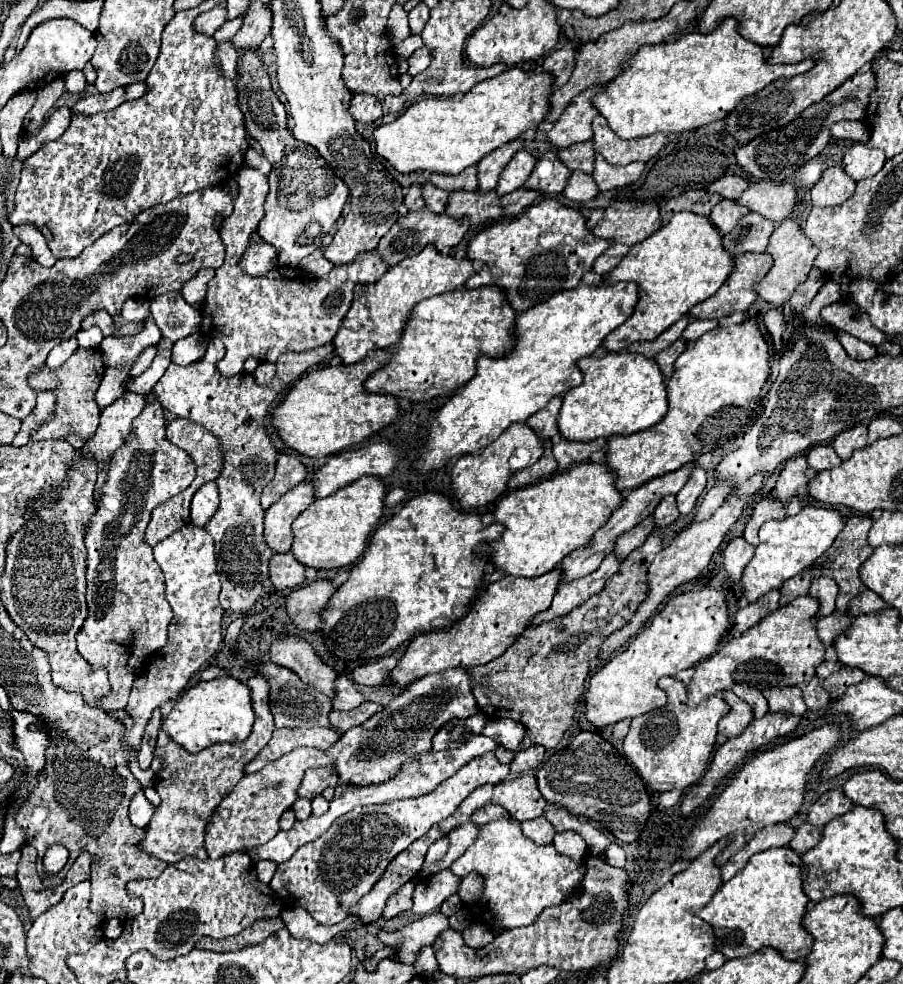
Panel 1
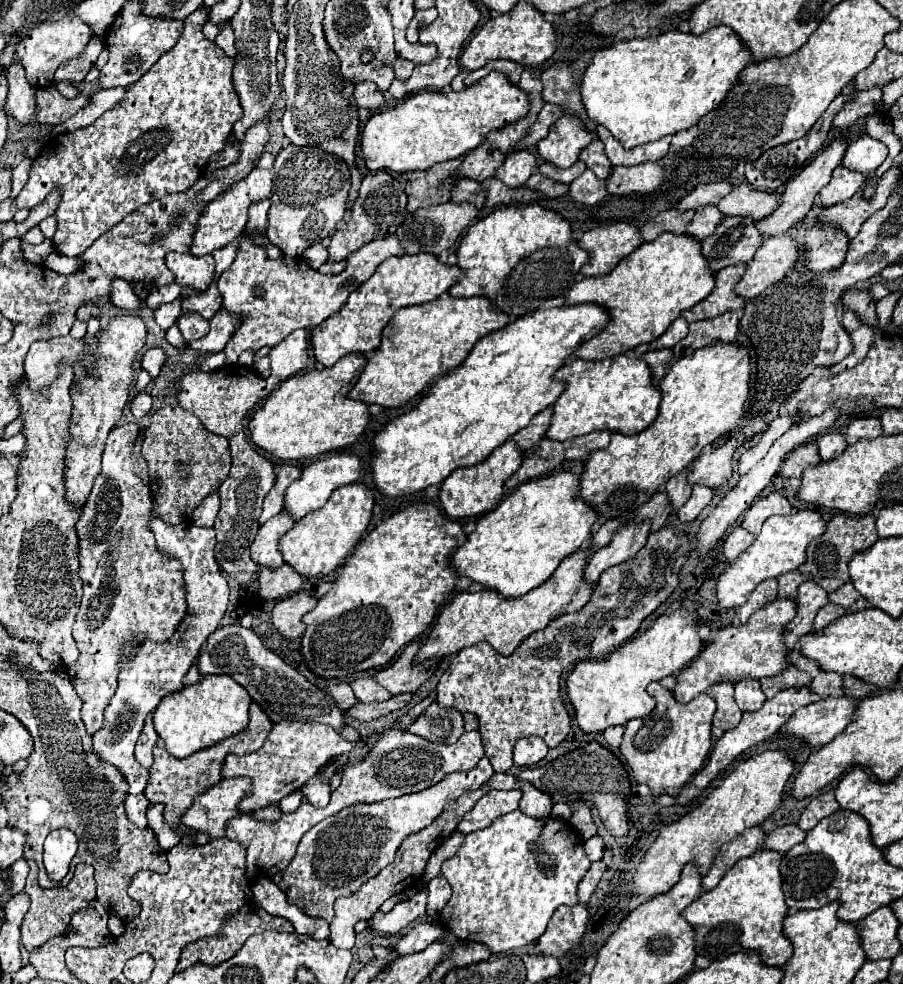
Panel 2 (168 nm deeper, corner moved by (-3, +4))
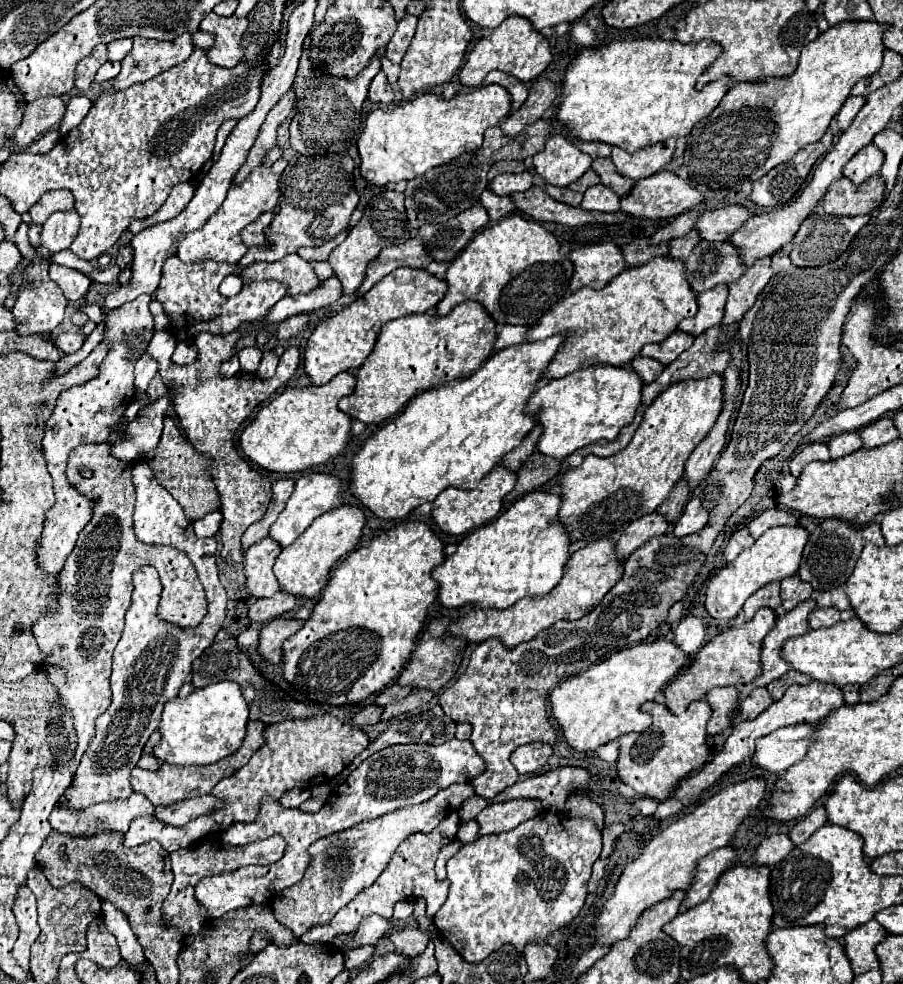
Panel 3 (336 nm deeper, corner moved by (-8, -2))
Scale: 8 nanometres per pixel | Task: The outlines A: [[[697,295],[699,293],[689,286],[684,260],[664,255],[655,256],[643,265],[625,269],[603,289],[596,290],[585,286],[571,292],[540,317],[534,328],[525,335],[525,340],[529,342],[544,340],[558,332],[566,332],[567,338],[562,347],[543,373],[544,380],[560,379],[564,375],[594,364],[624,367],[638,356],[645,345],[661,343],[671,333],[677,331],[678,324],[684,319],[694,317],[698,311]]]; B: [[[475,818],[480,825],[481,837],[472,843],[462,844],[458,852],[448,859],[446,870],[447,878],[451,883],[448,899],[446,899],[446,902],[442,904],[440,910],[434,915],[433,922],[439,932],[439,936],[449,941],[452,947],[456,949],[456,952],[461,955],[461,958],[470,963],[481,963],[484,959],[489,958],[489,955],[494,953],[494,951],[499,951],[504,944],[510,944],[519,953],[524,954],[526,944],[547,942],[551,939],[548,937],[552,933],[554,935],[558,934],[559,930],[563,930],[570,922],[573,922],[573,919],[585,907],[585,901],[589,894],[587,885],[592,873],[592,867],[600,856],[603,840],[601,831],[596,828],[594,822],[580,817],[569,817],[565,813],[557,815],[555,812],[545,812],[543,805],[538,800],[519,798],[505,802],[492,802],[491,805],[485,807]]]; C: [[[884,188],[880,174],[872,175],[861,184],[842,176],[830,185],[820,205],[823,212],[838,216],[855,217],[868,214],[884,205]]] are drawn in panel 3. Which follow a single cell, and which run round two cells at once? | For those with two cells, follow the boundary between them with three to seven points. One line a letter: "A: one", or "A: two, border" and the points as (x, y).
A: one
B: two, border (544, 811), (520, 822), (511, 829), (481, 836)
C: one

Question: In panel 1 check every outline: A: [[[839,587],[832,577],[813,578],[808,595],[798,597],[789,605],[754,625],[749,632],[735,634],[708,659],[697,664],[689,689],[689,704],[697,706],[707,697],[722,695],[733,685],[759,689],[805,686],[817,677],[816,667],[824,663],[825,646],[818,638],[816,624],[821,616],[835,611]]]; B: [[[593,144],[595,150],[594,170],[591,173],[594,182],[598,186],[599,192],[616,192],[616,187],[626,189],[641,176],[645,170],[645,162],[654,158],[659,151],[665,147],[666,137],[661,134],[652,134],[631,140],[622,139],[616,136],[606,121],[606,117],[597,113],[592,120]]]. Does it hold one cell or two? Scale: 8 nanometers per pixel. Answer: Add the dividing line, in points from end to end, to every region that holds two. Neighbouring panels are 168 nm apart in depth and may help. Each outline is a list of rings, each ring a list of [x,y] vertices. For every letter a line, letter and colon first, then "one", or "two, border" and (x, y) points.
A: two, border (808, 594), (819, 602), (819, 617)
B: two, border (595, 152), (599, 152), (612, 164), (626, 164), (634, 160), (642, 160), (644, 162)

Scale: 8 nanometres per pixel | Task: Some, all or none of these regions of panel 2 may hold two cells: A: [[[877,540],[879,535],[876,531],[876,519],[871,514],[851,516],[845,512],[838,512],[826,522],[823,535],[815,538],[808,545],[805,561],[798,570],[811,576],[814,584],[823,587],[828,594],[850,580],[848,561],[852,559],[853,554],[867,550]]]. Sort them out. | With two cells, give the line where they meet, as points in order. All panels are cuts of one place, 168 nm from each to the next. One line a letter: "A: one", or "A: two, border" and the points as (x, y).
A: one

